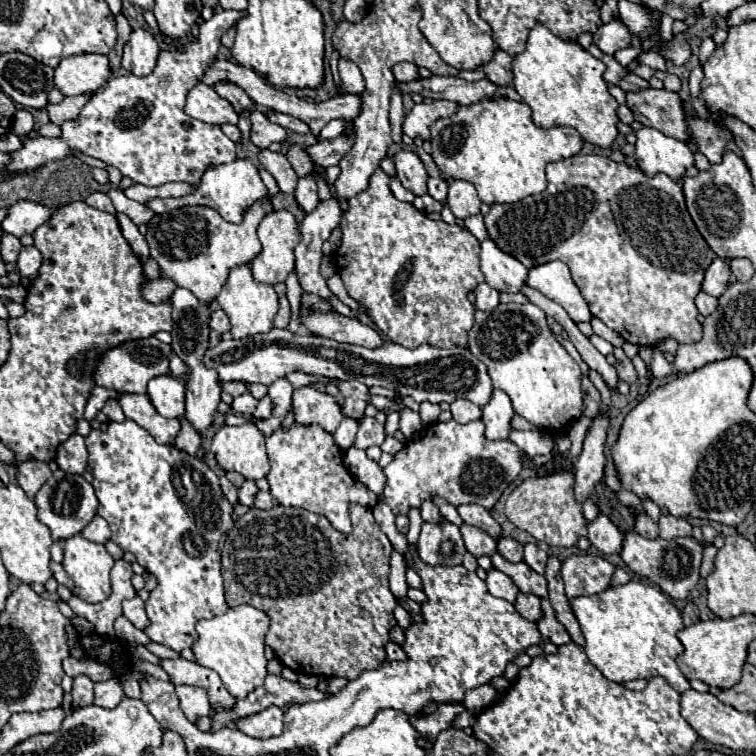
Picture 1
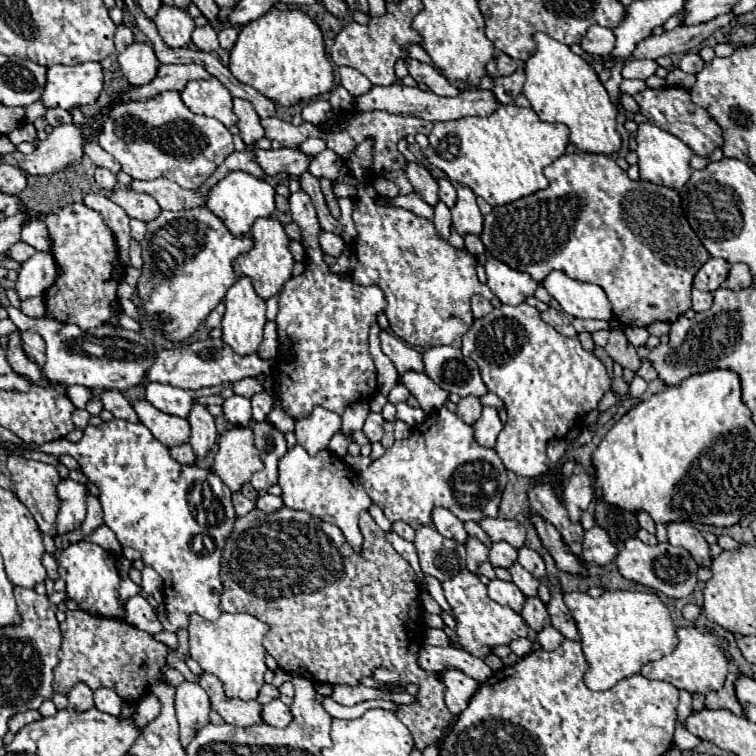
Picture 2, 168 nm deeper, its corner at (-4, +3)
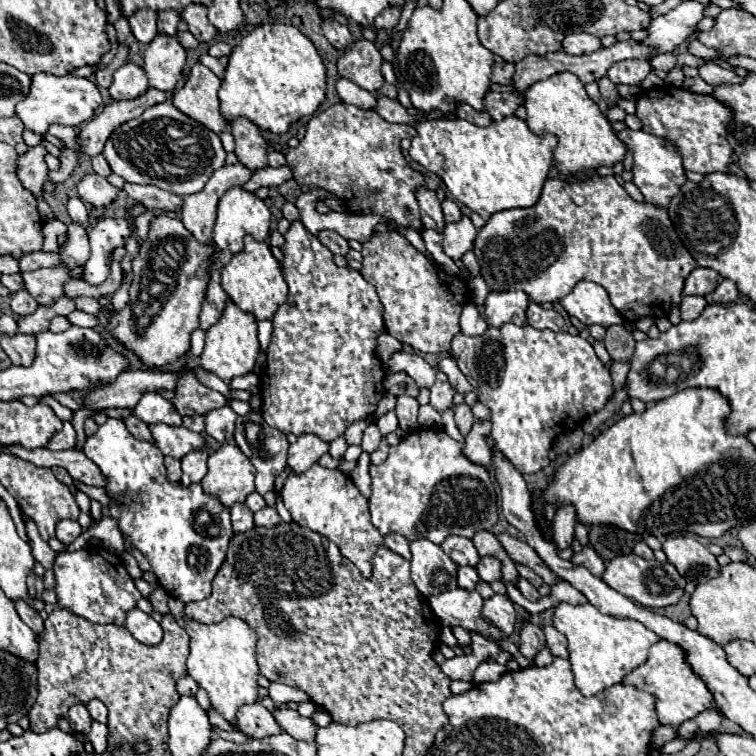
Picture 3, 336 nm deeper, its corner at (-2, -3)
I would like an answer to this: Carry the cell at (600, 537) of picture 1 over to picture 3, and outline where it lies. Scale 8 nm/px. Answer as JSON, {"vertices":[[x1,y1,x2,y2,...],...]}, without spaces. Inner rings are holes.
{"vertices":[[585,545,581,553,575,553,575,555,571,557,571,563,587,567,595,577,601,577,603,571,605,571,605,563,603,563,603,559,601,559,589,545]]}

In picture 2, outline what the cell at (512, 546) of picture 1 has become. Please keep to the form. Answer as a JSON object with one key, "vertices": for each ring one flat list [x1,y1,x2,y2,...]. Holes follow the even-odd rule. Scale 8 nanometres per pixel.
{"vertices":[[505,541,493,543,491,545,491,553,489,553,489,561,493,567,511,567,517,561,517,549]]}

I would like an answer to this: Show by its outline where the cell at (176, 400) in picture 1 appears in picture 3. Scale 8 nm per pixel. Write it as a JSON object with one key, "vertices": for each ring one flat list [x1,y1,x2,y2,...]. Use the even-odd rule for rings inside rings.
{"vertices":[[145,393,141,401,135,405,133,415,145,421,147,425,155,425,155,423,181,425,181,417,171,405,171,401,163,399,159,393]]}

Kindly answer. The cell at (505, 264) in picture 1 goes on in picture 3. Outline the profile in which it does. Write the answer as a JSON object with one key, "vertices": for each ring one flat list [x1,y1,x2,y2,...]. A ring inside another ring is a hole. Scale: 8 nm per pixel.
{"vertices":[[523,291,489,293,485,299,485,321,489,327,503,327,503,323,525,325,525,309,529,299]]}

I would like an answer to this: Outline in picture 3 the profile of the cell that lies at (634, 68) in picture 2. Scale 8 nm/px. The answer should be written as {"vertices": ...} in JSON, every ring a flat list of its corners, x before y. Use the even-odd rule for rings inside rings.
{"vertices":[[623,59,619,63,613,63,607,71,607,77,613,83,623,85,639,85,651,71,651,65,643,59]]}

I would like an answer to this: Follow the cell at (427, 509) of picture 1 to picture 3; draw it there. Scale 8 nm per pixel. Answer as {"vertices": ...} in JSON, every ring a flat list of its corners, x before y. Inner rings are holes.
{"vertices":[[451,535,447,537,443,543,441,543,441,549,449,555,449,559,453,559,457,565,469,565,469,567,475,567,479,563,479,553,473,545,471,539,465,539,465,537,457,537,457,535]]}

